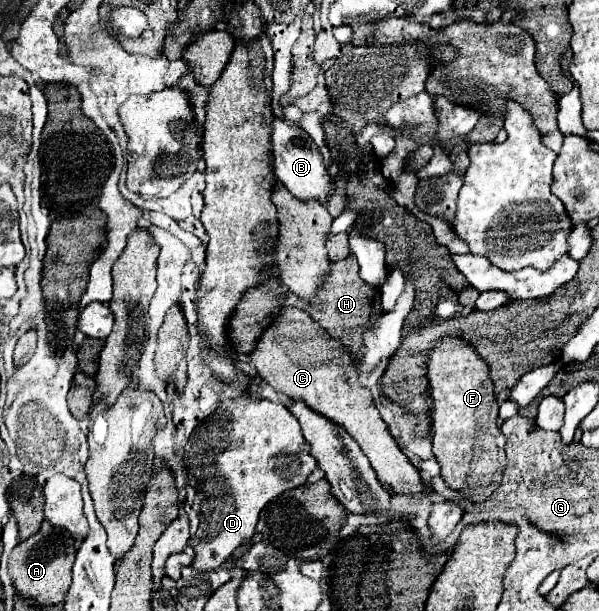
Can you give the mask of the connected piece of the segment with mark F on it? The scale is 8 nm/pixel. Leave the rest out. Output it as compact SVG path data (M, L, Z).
M444 338L430 352L428 378L434 398L432 444L446 486L458 490L470 502L488 500L500 486L506 470L506 438L498 428L498 402L486 362L476 350L458 338Z

